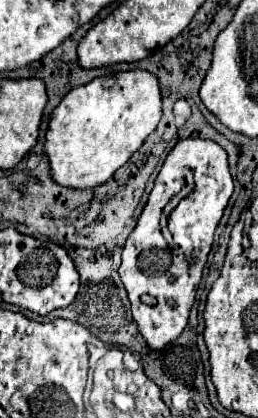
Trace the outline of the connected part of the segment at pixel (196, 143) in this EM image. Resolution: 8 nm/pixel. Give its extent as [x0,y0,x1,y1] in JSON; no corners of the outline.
[118,138,234,350]

